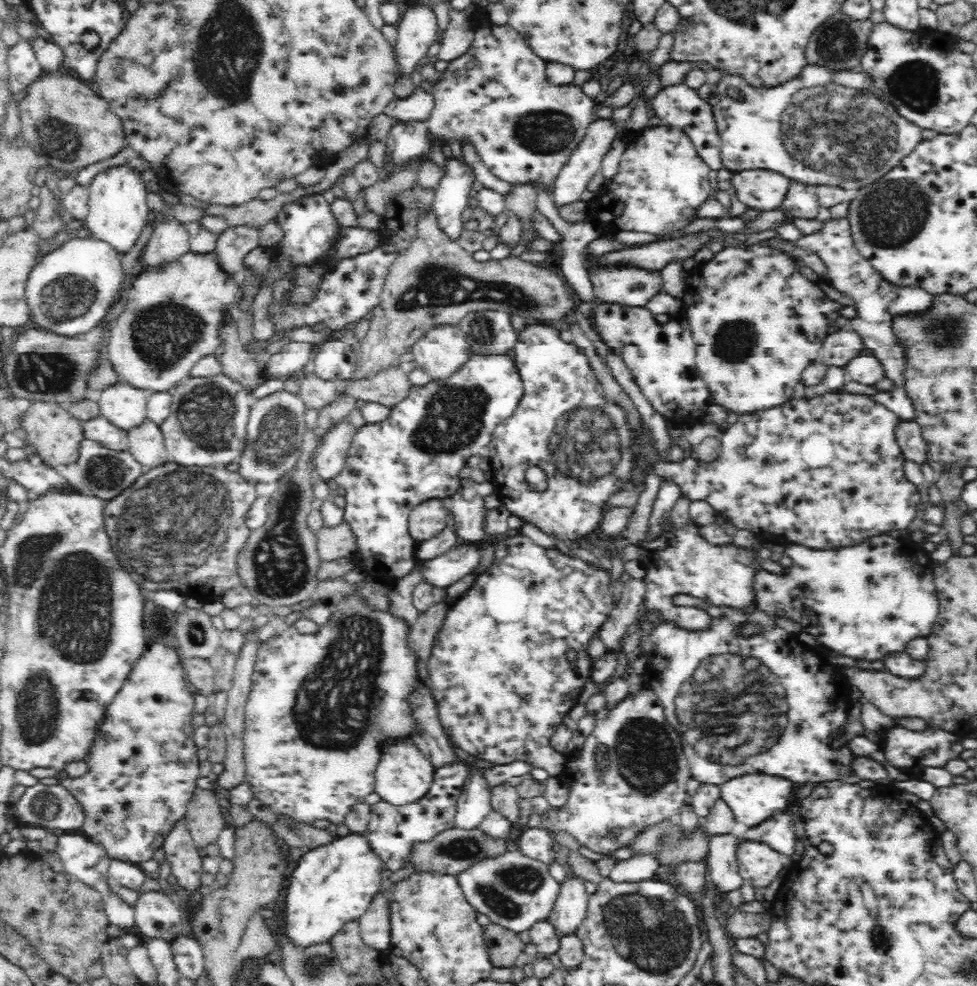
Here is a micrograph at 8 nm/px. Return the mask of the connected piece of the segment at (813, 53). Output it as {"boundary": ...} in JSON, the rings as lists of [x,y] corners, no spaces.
{"boundary":[[[841,10],[828,17],[818,28],[812,32],[806,48],[806,62],[826,66],[828,70],[852,70],[860,66],[861,58],[866,52],[869,34],[874,24],[870,19],[852,20]]]}

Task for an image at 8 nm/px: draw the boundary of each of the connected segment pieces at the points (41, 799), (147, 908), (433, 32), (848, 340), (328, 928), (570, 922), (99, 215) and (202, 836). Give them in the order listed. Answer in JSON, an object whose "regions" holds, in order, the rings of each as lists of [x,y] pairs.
{"regions":[[[[39,781],[34,786],[26,787],[26,792],[18,802],[12,804],[11,814],[18,816],[24,823],[52,829],[55,833],[80,831],[85,820],[82,803],[67,788],[64,788],[61,783],[46,786]]],[[[156,890],[138,898],[133,906],[134,922],[142,935],[170,941],[186,935],[183,913],[170,898]]],[[[412,5],[397,22],[398,38],[393,46],[396,68],[412,76],[418,62],[437,39],[437,20],[430,5]]],[[[840,330],[825,338],[818,360],[827,368],[845,368],[852,359],[860,356],[864,349],[864,342],[857,331]]],[[[350,833],[345,837],[338,837],[328,846],[318,846],[314,850],[309,850],[297,862],[296,870],[292,872],[292,882],[288,885],[286,892],[286,912],[283,920],[286,920],[286,941],[294,949],[310,949],[314,945],[330,943],[332,937],[343,929],[342,926],[352,920],[358,919],[368,905],[372,902],[373,895],[376,894],[383,884],[384,864],[379,856],[368,845],[366,838],[360,834]]],[[[575,875],[568,876],[560,883],[558,898],[547,918],[559,937],[574,932],[584,920],[589,899],[584,882],[584,878]]],[[[127,165],[107,168],[94,176],[89,188],[89,213],[84,218],[89,234],[107,242],[121,254],[128,253],[136,244],[142,228],[148,224],[148,190],[138,173]]],[[[197,787],[185,815],[186,827],[197,848],[216,844],[226,824],[213,790]]]]}

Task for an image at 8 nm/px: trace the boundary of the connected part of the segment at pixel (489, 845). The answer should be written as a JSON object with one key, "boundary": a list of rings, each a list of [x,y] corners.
{"boundary":[[[456,827],[438,834],[430,842],[420,842],[414,844],[414,850],[405,862],[413,862],[418,867],[418,871],[438,871],[443,874],[458,875],[464,870],[468,870],[472,864],[486,860],[486,858],[496,858],[506,852],[515,849],[515,843],[511,839],[494,839],[488,837],[486,833],[479,829],[460,830]]]}

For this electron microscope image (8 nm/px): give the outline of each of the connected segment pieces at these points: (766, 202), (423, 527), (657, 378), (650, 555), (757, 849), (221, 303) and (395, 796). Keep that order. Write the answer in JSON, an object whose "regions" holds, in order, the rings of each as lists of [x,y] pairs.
{"regions":[[[[774,170],[742,171],[732,176],[732,185],[738,200],[747,207],[762,212],[779,209],[791,181]]],[[[430,498],[413,506],[408,512],[409,531],[417,542],[434,538],[448,524],[447,501]]],[[[598,302],[594,309],[593,320],[596,322],[598,336],[600,336],[602,342],[612,348],[614,354],[618,354],[624,360],[624,364],[632,371],[634,382],[638,384],[644,397],[648,399],[654,411],[663,416],[666,423],[668,422],[670,426],[678,429],[683,429],[684,426],[690,426],[690,424],[708,424],[708,422],[720,424],[721,432],[728,428],[729,425],[725,423],[725,420],[729,412],[724,407],[714,403],[707,382],[700,377],[695,360],[698,347],[696,347],[690,326],[688,326],[684,315],[671,317],[667,324],[660,324],[656,320],[655,314],[645,306],[633,307]]],[[[669,512],[662,520],[662,532],[653,542],[638,542],[626,546],[618,552],[620,560],[638,560],[646,570],[644,581],[644,608],[647,614],[660,614],[660,622],[670,621],[684,630],[708,630],[712,618],[696,607],[682,608],[672,605],[670,598],[674,594],[692,594],[708,600],[712,606],[730,606],[730,608],[746,608],[756,602],[754,594],[754,576],[760,565],[754,560],[753,547],[738,546],[734,542],[715,544],[702,538],[699,526],[690,518],[682,526],[671,522]]],[[[741,842],[737,856],[740,877],[752,888],[770,885],[782,870],[782,854],[762,842]]],[[[188,251],[179,258],[179,261],[164,265],[159,271],[158,269],[154,269],[153,271],[138,273],[133,285],[126,294],[127,301],[123,306],[123,311],[117,316],[115,322],[111,324],[106,334],[104,352],[113,366],[113,370],[116,372],[118,381],[131,384],[131,386],[134,386],[135,388],[146,390],[148,392],[169,392],[176,384],[178,384],[178,382],[189,376],[191,369],[198,363],[198,360],[201,360],[206,354],[216,352],[217,347],[221,345],[218,328],[223,322],[222,312],[226,312],[226,308],[230,310],[235,308],[235,305],[241,300],[242,296],[241,286],[233,280],[224,277],[224,273],[220,271],[214,252],[196,254]]],[[[386,735],[381,740],[379,760],[375,770],[375,793],[388,803],[406,805],[415,802],[428,792],[434,776],[431,759],[426,758],[412,741],[413,735],[404,736]]]]}

